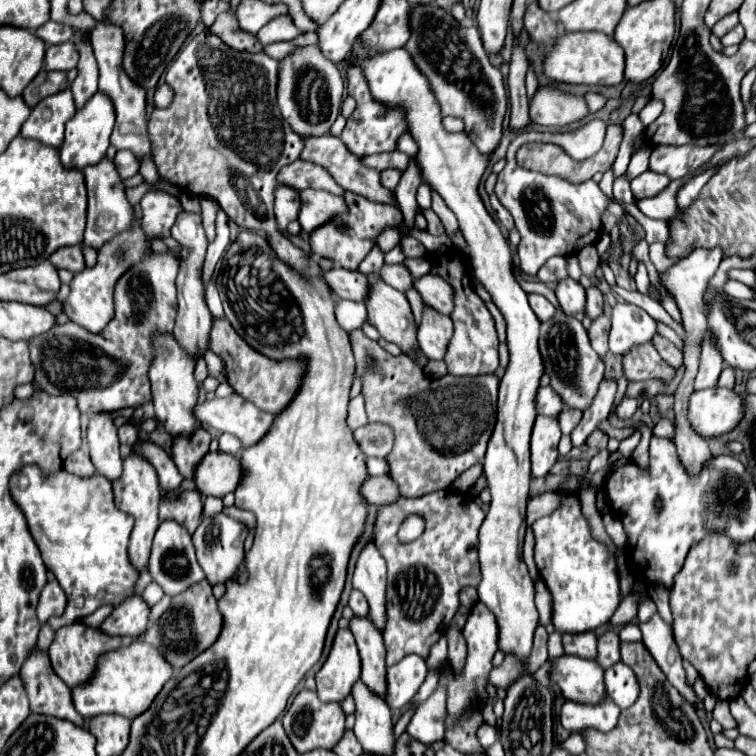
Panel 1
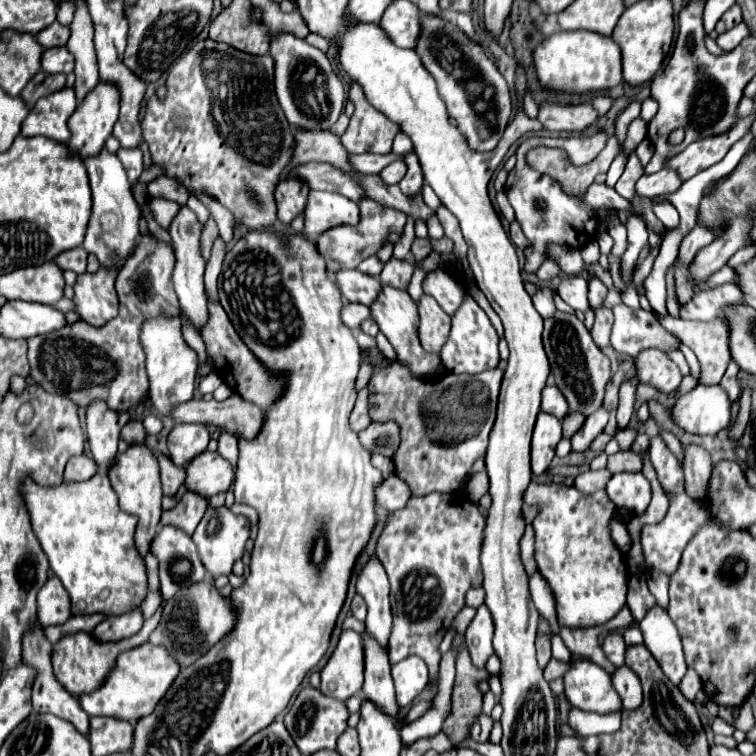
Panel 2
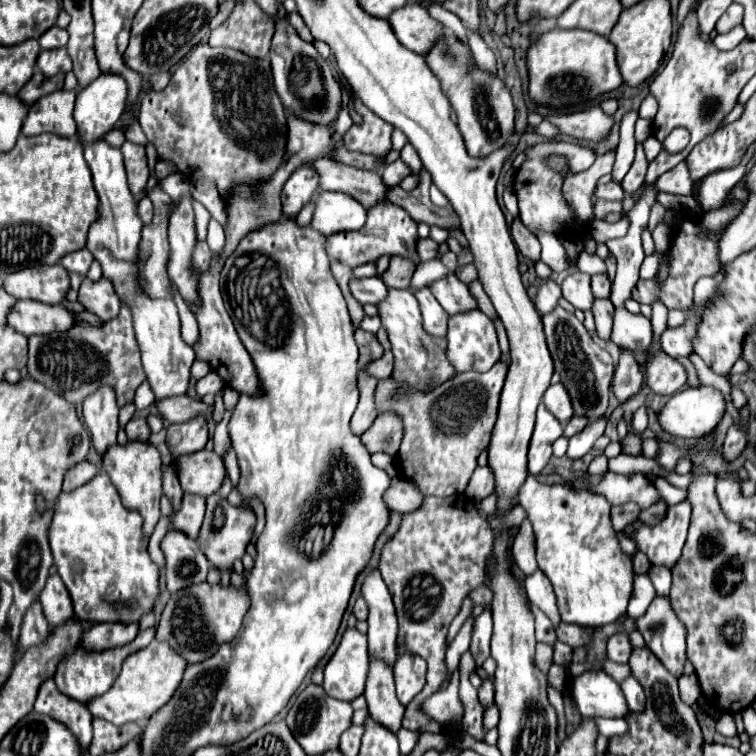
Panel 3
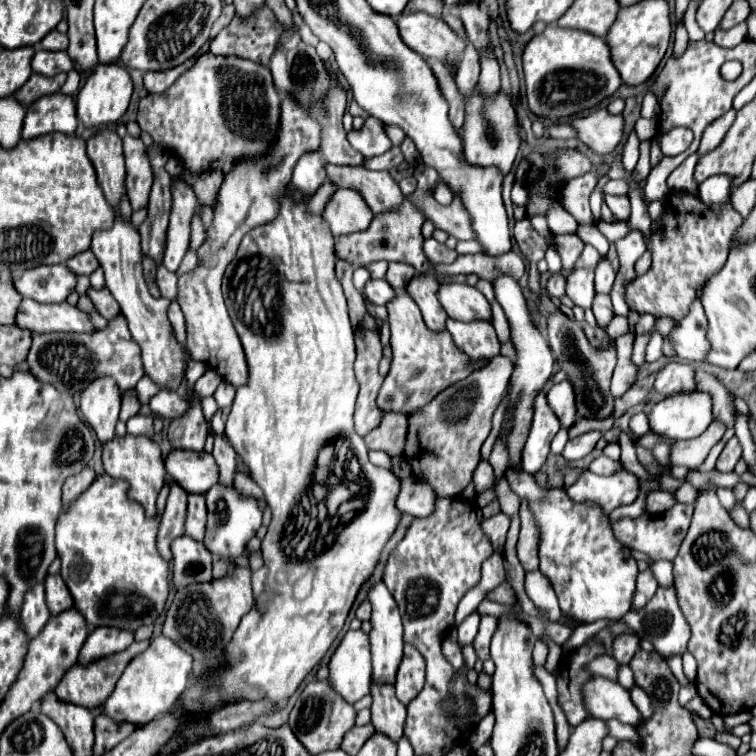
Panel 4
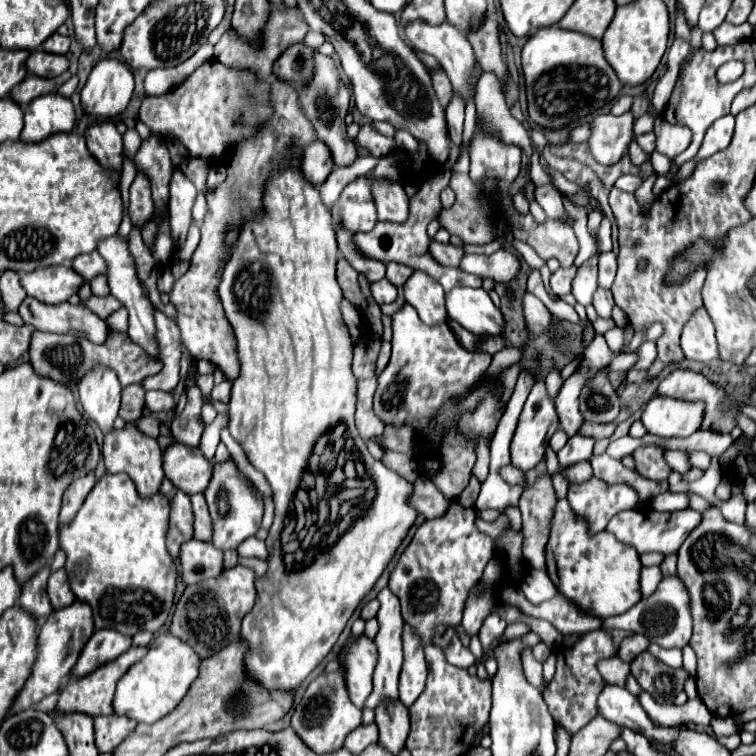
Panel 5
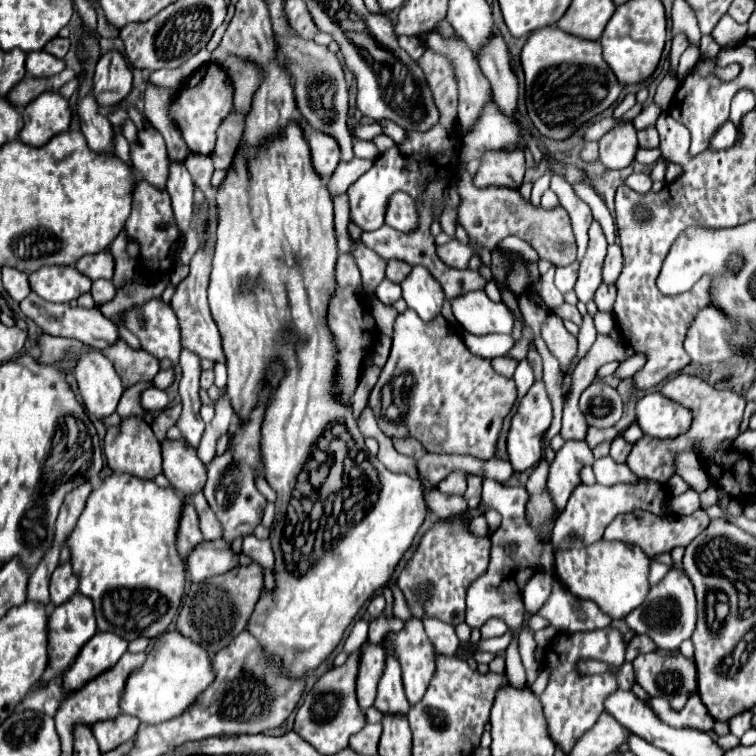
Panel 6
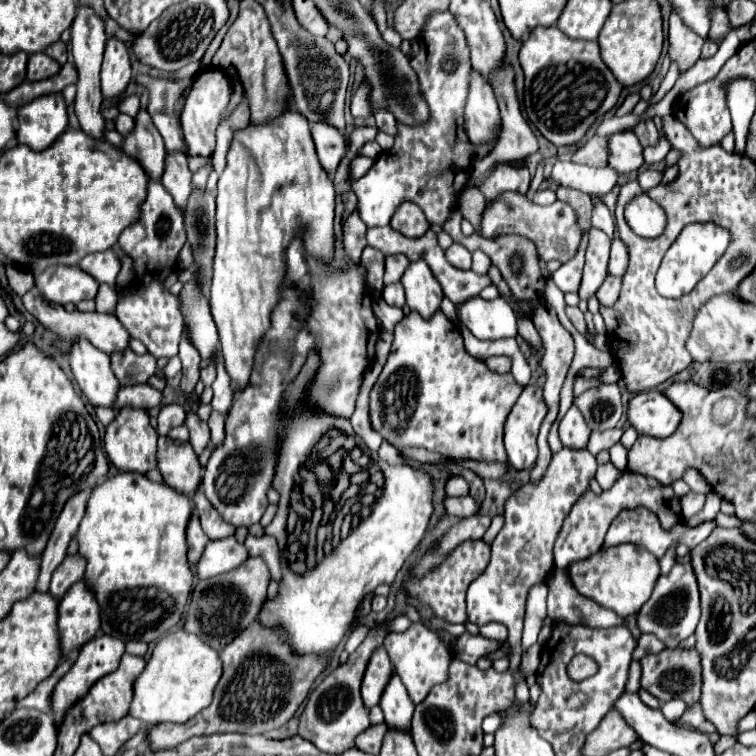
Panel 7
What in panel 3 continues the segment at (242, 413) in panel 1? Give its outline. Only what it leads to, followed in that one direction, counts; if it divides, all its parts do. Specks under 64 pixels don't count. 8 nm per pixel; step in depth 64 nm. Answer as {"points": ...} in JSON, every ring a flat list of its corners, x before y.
{"points":[[170,396,168,400,156,400,154,402,160,416,164,416,170,424,174,422,186,422,194,416,212,416,212,406,206,406,202,400,194,400,188,396]]}

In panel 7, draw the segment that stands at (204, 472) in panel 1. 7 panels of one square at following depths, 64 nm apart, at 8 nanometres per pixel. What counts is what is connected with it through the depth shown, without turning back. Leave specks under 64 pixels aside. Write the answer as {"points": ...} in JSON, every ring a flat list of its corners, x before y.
{"points":[[168,436,158,438,156,450,158,470,168,486,174,490,192,496,202,482,202,470,198,456,194,454,188,442,178,442]]}

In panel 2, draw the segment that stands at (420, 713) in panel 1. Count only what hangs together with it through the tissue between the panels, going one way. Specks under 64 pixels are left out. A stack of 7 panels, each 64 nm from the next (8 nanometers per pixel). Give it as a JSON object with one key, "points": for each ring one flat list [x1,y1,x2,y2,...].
{"points":[[450,648,440,662,440,680,438,680,438,694,434,696,434,706,418,720,400,728,400,738,404,746,414,744,424,736,434,736,442,730,444,720,450,714,452,706,452,686,454,686,454,664,456,664,458,650]]}

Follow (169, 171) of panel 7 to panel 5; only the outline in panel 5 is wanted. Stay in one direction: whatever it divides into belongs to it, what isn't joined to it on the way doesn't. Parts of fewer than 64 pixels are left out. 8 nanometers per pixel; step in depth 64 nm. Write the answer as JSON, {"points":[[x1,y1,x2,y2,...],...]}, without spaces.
{"points":[[174,170,170,180,170,226,172,226,172,238,176,248,186,240,188,228,192,224,192,206,196,198,194,184,184,176,182,170]]}

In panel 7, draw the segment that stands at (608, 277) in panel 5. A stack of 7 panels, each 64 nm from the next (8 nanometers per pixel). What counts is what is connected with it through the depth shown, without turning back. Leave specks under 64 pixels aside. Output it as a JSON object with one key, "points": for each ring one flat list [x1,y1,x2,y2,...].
{"points":[[614,236,612,238,612,252,610,252,610,264,608,264,608,272,612,276,622,276,628,268,628,248,626,244]]}

